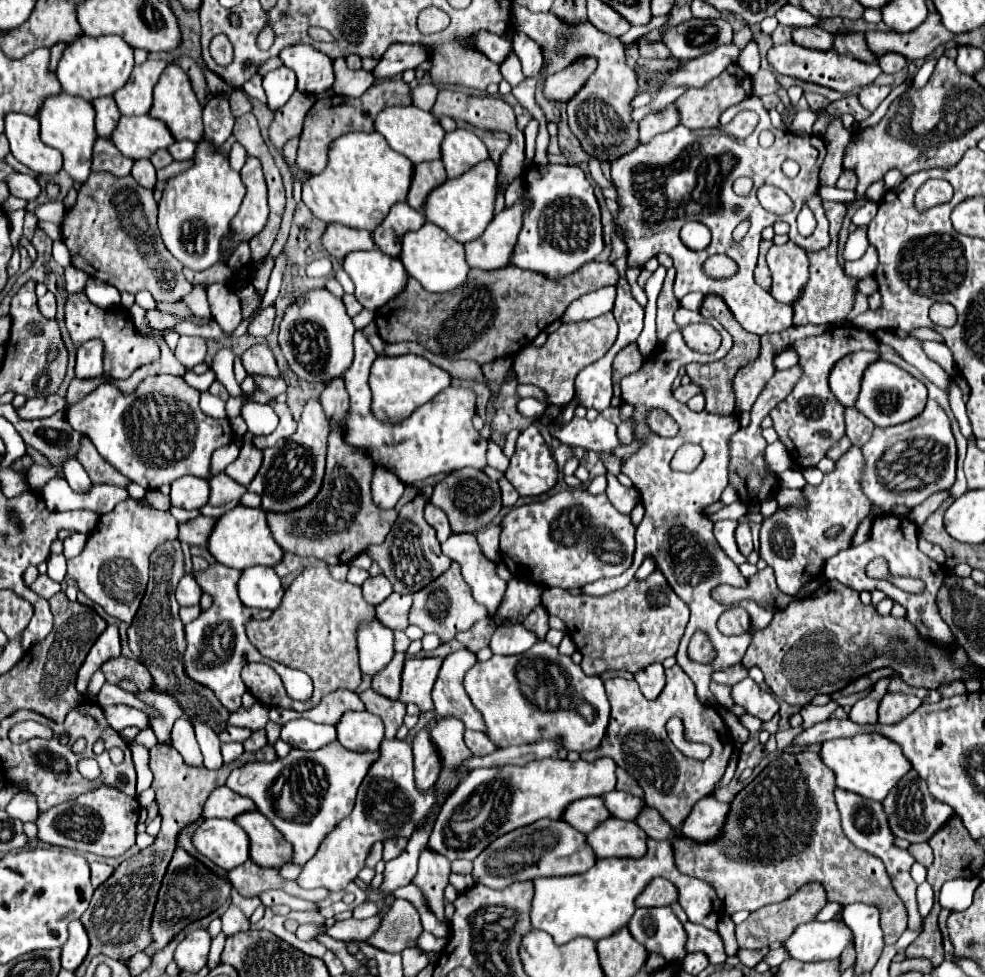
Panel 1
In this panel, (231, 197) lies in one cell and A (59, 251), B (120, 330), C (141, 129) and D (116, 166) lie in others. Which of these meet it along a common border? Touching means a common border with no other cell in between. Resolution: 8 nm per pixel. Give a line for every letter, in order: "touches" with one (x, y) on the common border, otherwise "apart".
A: apart
B: apart
C: apart
D: apart

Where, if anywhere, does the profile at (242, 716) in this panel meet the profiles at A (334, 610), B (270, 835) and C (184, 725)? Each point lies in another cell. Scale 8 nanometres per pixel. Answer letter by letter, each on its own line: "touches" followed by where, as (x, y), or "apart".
A: touches (263, 702)
B: apart
C: apart

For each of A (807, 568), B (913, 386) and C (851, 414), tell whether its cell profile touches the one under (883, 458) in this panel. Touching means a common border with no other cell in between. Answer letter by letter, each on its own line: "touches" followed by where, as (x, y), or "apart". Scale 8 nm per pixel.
A: touches (862, 476)
B: touches (904, 421)
C: touches (870, 437)

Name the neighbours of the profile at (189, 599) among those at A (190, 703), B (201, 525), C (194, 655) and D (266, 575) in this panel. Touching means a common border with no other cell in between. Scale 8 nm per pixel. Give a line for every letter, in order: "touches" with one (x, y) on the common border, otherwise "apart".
A: touches (175, 590)
B: apart
C: touches (197, 581)
D: apart

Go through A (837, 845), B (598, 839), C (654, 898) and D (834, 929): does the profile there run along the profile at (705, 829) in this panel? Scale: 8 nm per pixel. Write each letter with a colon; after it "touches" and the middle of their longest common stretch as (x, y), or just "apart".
A: touches (718, 838)
B: apart
C: apart
D: apart

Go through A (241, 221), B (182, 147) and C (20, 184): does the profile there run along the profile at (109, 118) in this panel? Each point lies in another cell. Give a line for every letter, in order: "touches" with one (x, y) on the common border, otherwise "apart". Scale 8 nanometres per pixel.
A: apart
B: apart
C: apart

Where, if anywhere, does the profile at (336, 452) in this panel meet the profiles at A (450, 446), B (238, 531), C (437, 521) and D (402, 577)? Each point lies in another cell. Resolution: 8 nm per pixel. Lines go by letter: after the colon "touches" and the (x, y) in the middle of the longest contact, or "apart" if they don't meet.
A: touches (341, 427)
B: touches (272, 532)
C: apart
D: touches (386, 534)

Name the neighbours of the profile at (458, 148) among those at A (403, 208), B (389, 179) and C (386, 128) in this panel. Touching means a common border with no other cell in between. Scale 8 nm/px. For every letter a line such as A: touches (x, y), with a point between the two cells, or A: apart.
A: apart
B: apart
C: touches (440, 145)

